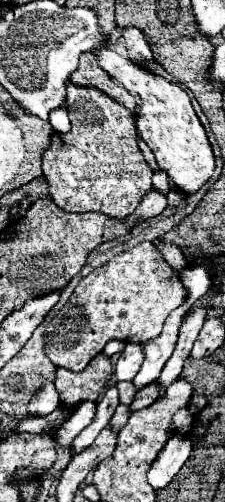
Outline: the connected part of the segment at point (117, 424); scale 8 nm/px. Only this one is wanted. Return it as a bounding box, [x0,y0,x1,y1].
[110,407,132,433]

